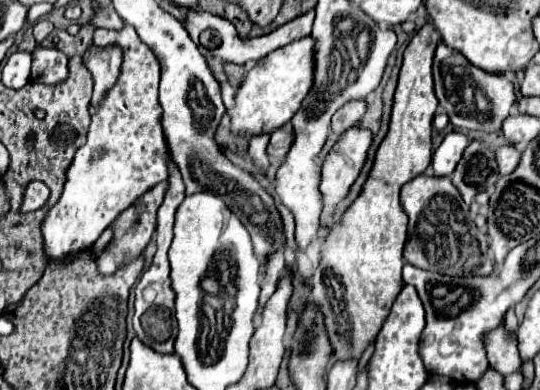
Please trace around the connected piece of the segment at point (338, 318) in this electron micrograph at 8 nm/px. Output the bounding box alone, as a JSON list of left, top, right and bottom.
[311,23,441,361]

